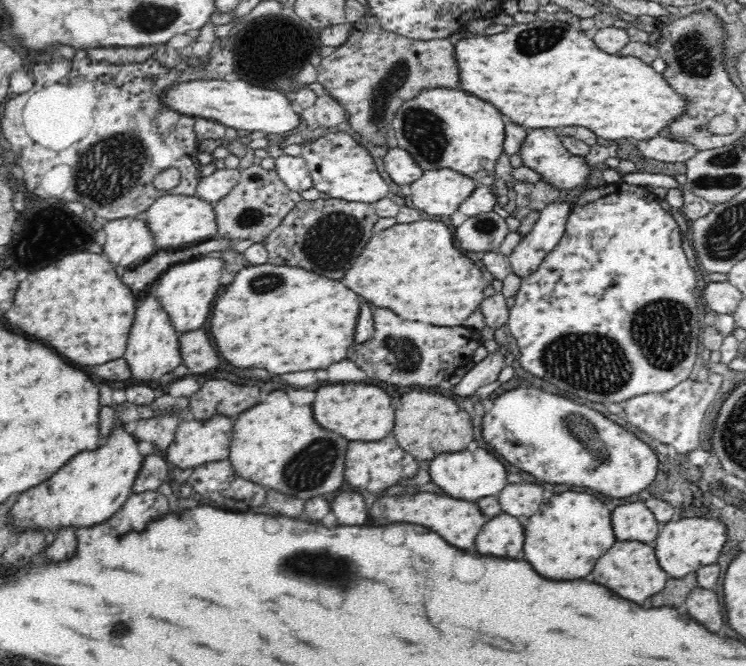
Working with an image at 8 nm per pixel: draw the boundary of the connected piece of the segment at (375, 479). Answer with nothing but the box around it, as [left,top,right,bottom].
[344,434,416,494]

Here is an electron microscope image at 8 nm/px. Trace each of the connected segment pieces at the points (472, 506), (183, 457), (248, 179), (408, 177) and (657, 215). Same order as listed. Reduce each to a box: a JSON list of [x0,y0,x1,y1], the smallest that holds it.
[[369,493,489,550],[164,412,233,468],[213,165,301,242],[383,146,424,186],[507,128,701,404]]

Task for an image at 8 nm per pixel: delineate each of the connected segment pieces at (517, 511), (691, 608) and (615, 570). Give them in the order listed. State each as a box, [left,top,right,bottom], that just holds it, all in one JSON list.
[[497,484,546,516],[686,588,724,632],[584,542,668,604]]

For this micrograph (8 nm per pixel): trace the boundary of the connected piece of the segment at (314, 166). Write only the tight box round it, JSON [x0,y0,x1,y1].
[301,132,388,204]

